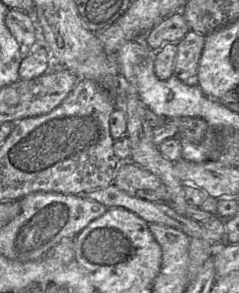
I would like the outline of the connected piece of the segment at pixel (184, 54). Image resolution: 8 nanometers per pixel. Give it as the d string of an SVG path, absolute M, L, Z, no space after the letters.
M189 30L177 42L174 75L189 86L198 85L198 66L205 43L205 36Z

